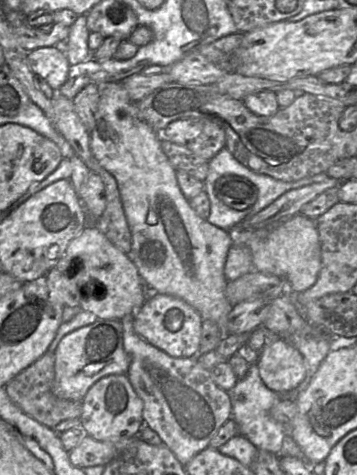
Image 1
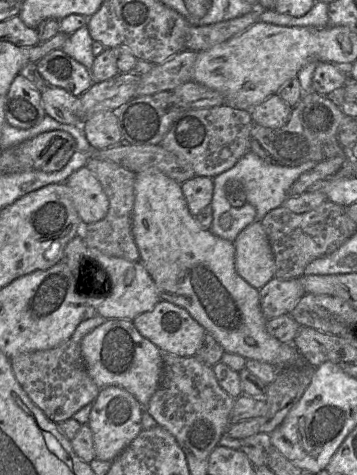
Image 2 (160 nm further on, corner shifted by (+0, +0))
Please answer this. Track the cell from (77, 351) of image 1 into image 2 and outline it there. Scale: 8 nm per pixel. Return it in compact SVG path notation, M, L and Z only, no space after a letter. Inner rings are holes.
M108 319L81 340L80 349L87 371L100 389L111 385L119 386L131 393L146 409L162 378L163 352L138 332L133 321Z

